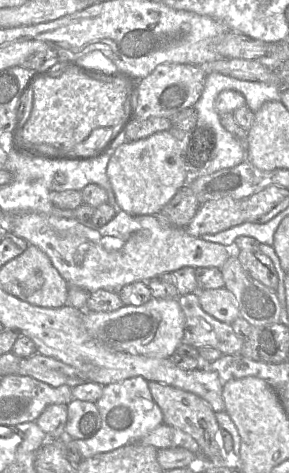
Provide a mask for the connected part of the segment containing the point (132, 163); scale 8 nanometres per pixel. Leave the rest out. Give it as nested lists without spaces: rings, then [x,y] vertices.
[[[169,131],[125,142],[111,155],[106,173],[119,210],[131,215],[157,215],[185,185],[182,144]]]

